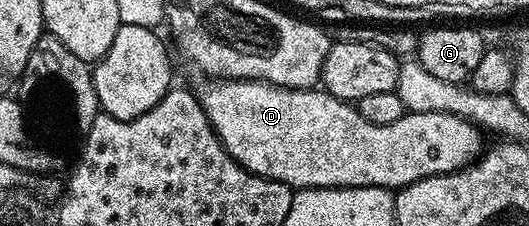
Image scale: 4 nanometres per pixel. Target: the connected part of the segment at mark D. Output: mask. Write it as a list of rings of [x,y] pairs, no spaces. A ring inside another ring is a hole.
[[[205,78],[202,84],[195,88],[195,95],[215,134],[221,139],[221,144],[229,151],[229,156],[237,163],[242,164],[249,172],[256,176],[262,176],[268,180],[278,180],[296,190],[299,188],[362,188],[363,186],[375,186],[376,188],[388,188],[400,190],[408,184],[419,182],[423,178],[442,176],[448,172],[458,172],[460,168],[468,168],[482,155],[481,148],[482,129],[470,120],[465,120],[454,113],[415,113],[406,111],[399,118],[399,122],[387,122],[387,126],[375,126],[359,114],[352,103],[335,98],[331,93],[312,88],[281,88],[278,84],[267,84],[264,80],[227,80],[224,78]]]

